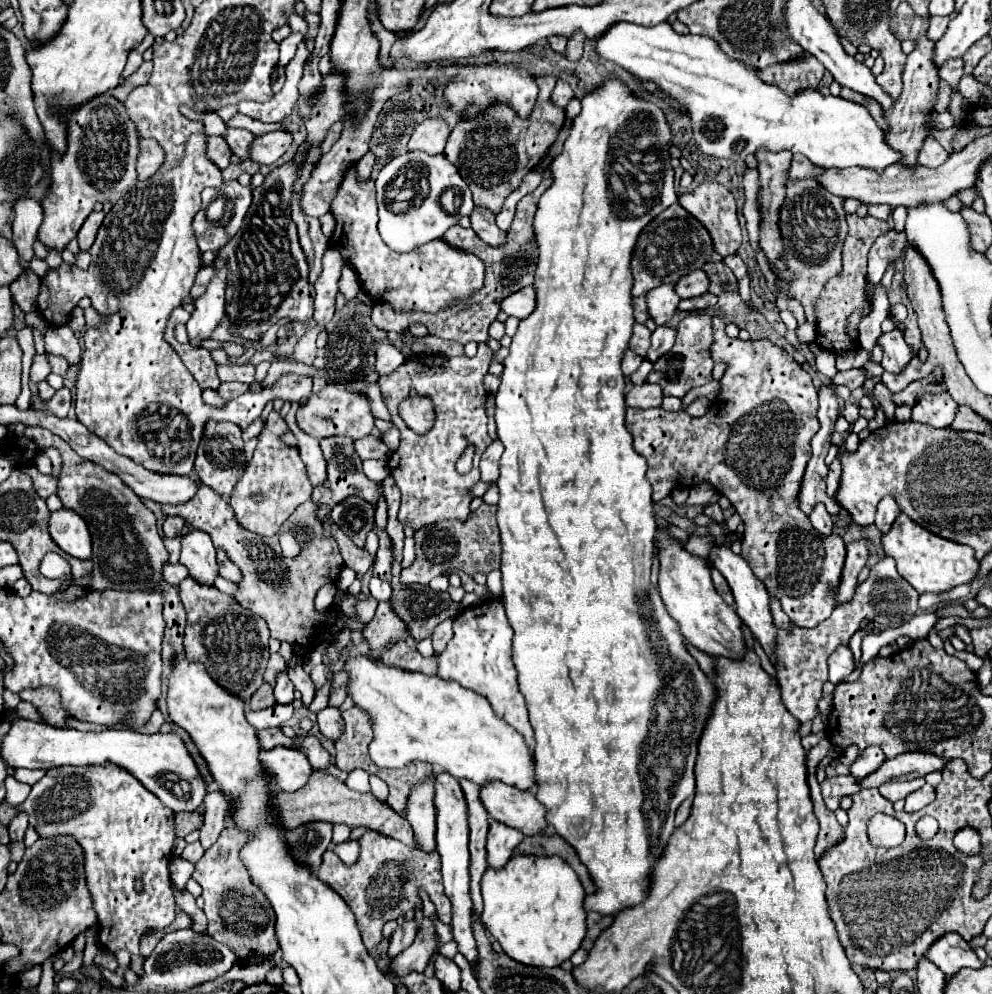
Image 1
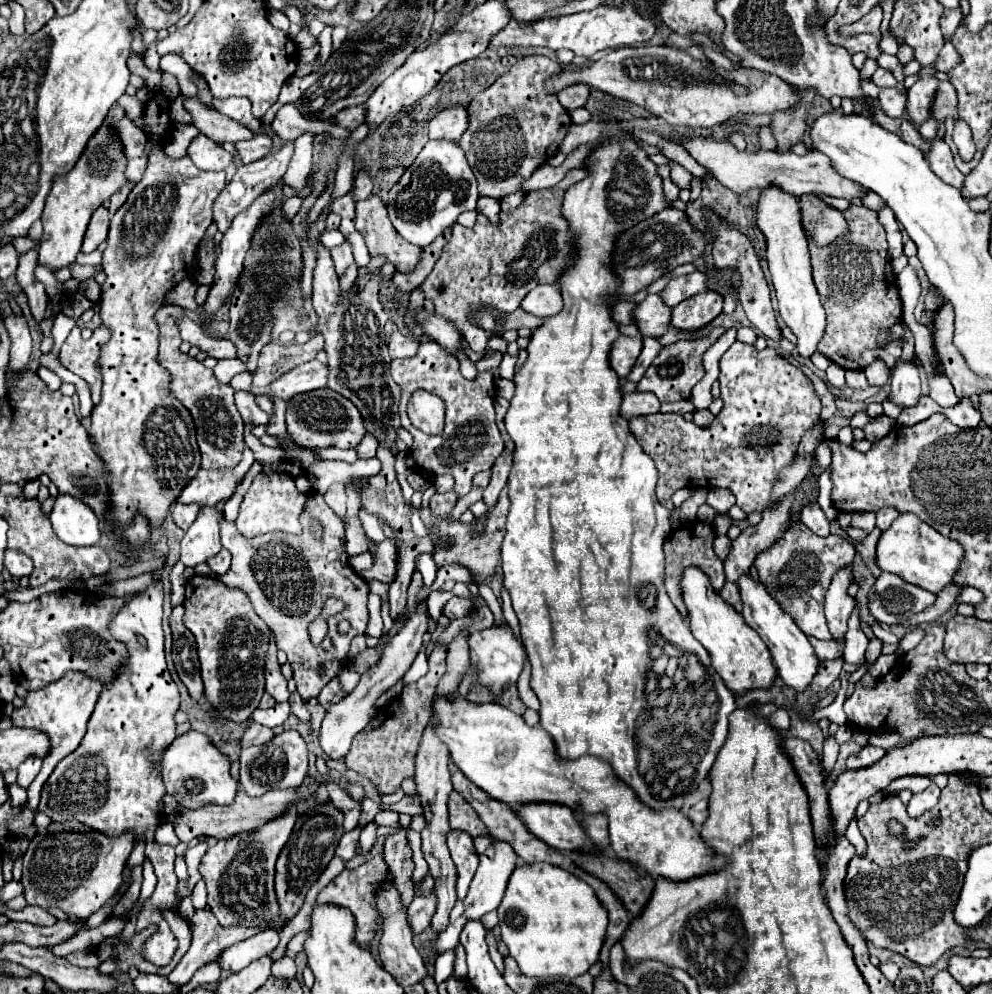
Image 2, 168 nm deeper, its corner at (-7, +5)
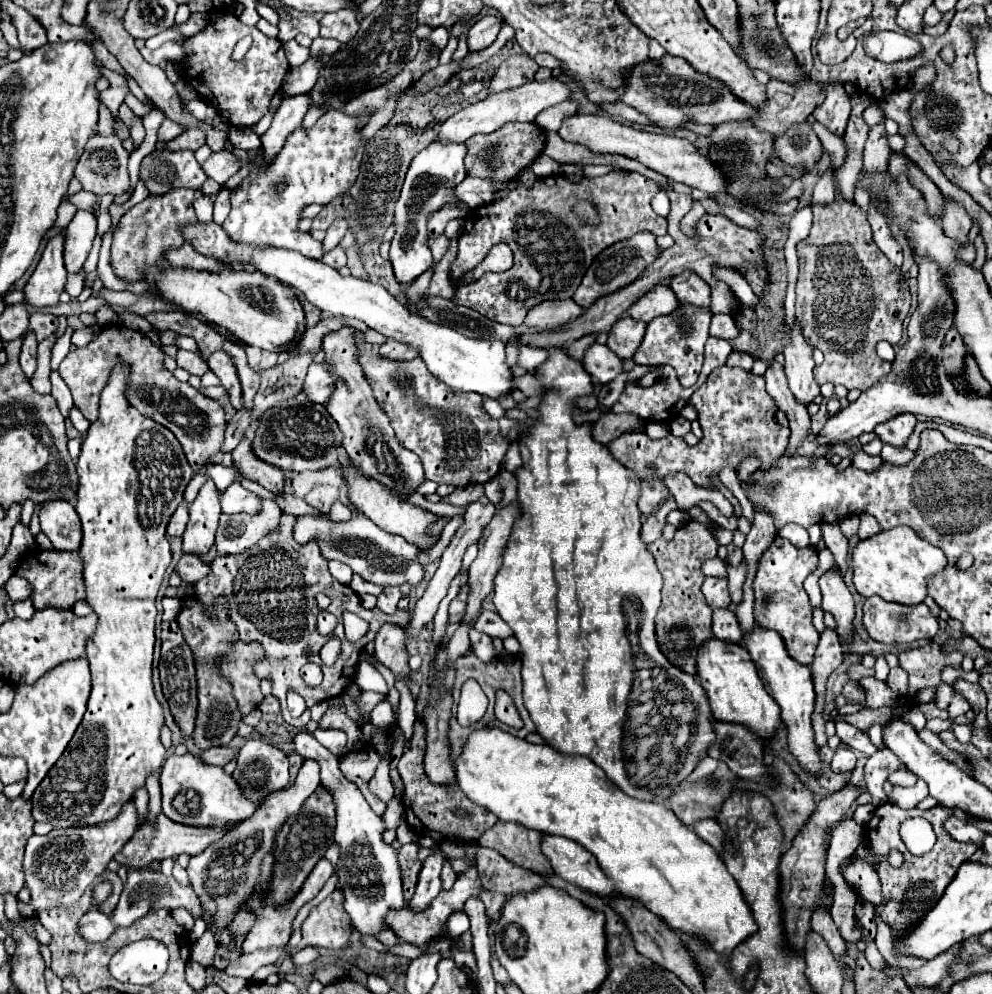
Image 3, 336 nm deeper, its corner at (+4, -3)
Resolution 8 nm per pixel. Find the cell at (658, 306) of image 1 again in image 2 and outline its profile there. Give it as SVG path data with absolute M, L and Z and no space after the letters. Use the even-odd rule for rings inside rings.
M649 293L641 303L633 309L633 323L641 331L643 337L659 339L663 333L669 331L671 323L671 307L667 307L659 295Z

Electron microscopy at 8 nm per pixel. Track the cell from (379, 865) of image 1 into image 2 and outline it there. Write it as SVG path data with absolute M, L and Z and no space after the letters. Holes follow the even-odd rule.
M377 855L377 857L373 857L371 861L367 861L367 863L363 863L361 867L357 867L355 871L343 871L339 877L335 877L335 881L331 881L331 883L319 893L317 905L329 903L329 905L341 905L341 907L349 909L349 911L353 913L355 925L357 925L357 929L355 929L355 941L357 941L359 945L369 945L369 941L373 939L375 929L377 929L377 923L375 923L375 921L377 921L377 917L379 917L377 909L371 905L371 899L373 899L373 893L375 893L377 885L379 885L381 879L385 879L385 877L387 877L387 865L385 865L385 861L381 859L381 855Z

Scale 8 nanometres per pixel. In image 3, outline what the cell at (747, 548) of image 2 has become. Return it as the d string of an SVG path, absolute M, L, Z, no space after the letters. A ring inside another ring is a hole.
M706 577L702 585L702 593L712 609L728 607L732 603L730 591L728 591L728 579L724 577Z

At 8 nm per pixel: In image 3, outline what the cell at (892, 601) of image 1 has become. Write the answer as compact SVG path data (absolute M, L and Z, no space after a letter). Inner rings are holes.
M878 595L866 599L862 623L868 635L882 643L912 643L916 639L932 639L938 631L938 619L930 613L930 609L924 603L902 605L902 603L886 601Z

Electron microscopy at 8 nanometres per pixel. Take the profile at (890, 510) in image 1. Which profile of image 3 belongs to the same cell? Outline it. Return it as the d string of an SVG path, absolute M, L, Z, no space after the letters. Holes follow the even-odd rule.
M860 515L860 531L858 531L860 539L868 539L868 537L876 535L878 531L880 531L878 521L872 515Z

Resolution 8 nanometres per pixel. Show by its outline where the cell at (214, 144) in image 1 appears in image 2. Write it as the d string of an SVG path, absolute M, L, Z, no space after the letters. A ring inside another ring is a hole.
M197 135L191 141L187 155L203 171L223 171L233 161L231 153L227 153L219 143L211 141L205 135Z

